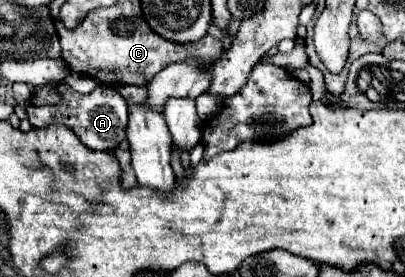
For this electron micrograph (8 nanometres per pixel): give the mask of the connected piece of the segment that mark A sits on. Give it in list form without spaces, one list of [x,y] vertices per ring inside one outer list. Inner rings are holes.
[[[62,82],[56,86],[56,92],[60,96],[56,104],[48,104],[48,106],[30,104],[26,108],[30,124],[34,128],[42,128],[42,126],[62,122],[74,130],[74,134],[82,140],[82,144],[86,144],[92,150],[116,150],[120,146],[120,142],[126,138],[128,104],[114,88],[102,84],[96,90],[92,90],[90,94],[78,94],[68,84]]]

